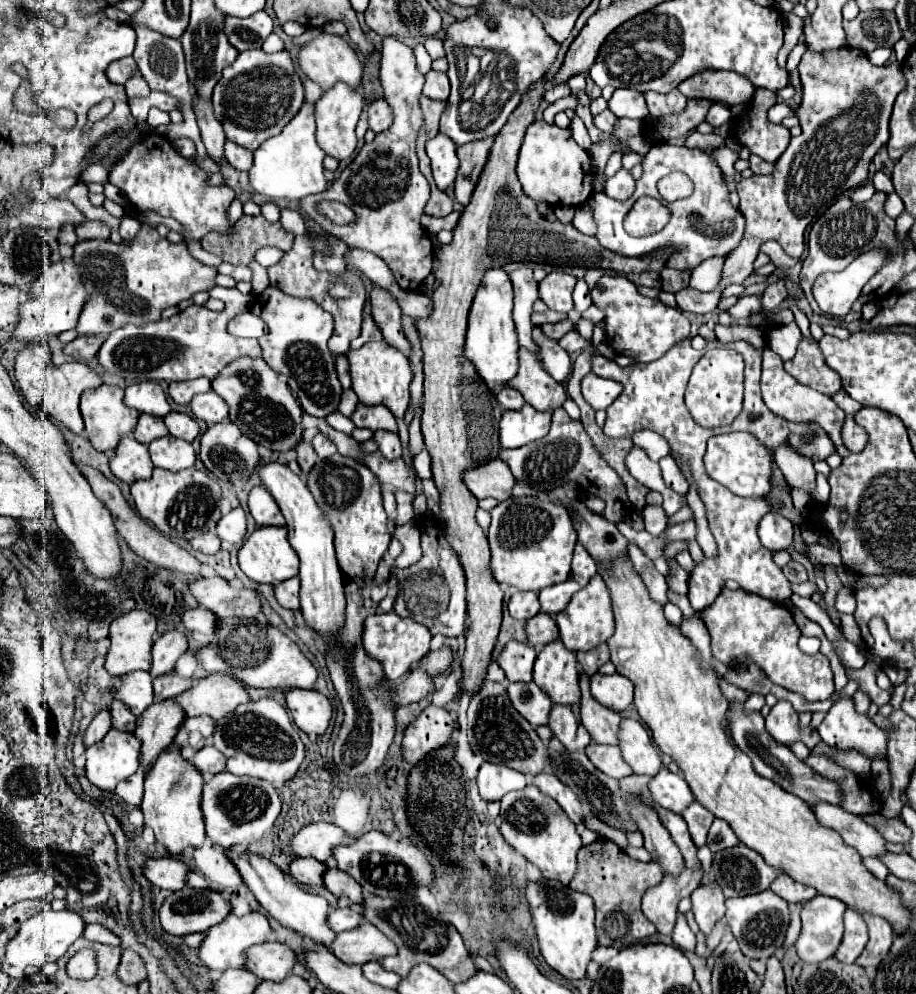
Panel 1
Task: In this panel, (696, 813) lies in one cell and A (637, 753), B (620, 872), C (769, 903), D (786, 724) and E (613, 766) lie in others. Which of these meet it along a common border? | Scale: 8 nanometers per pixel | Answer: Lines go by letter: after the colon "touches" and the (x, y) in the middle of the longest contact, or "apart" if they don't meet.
A: apart
B: apart
C: apart
D: apart
E: apart

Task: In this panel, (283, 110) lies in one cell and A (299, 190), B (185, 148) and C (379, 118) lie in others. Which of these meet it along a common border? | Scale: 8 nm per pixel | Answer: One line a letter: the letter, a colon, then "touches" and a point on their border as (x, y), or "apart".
A: touches (281, 129)
B: apart
C: apart

